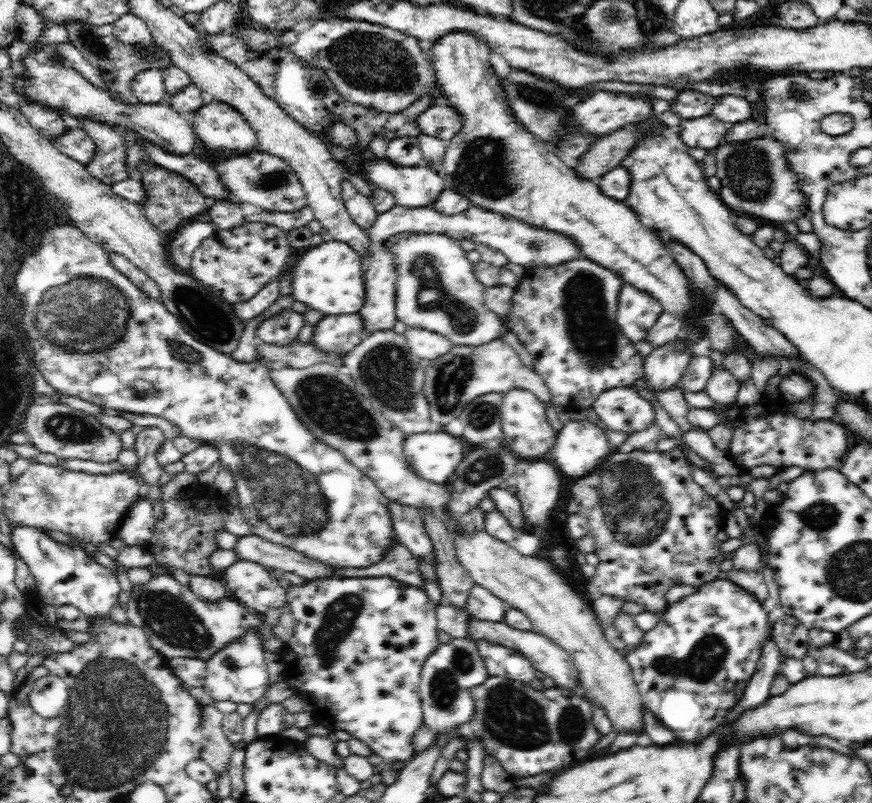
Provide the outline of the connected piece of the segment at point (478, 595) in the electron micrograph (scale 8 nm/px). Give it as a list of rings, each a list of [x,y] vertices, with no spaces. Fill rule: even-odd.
[[[476,584],[470,590],[465,604],[469,616],[492,622],[502,621],[508,608],[511,608],[510,604],[492,595],[487,588]]]

